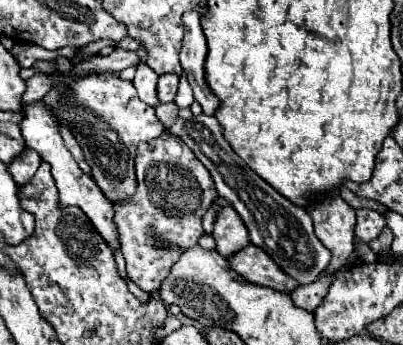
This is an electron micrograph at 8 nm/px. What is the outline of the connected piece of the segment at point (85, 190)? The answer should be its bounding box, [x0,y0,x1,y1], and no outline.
[21,100,119,252]

